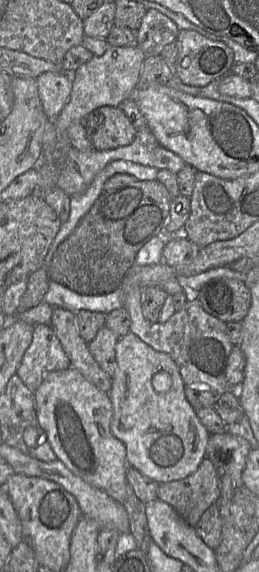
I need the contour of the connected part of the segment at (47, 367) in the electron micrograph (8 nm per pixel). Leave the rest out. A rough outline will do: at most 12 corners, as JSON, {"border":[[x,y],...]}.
{"border":[[34,325],[16,374],[33,392],[46,373],[71,367],[51,325]]}

